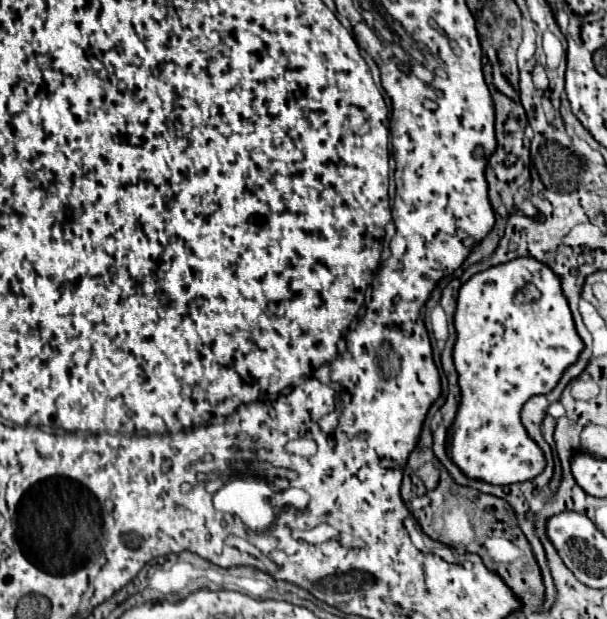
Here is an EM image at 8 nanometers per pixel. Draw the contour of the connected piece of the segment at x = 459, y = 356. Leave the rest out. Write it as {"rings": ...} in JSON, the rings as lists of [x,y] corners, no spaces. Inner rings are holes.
{"rings":[[[513,259],[509,263],[489,267],[489,269],[481,271],[481,273],[473,275],[467,283],[461,285],[459,297],[457,297],[457,309],[455,309],[455,329],[457,329],[457,339],[455,339],[455,345],[453,345],[453,361],[455,361],[455,369],[459,373],[461,401],[459,401],[459,409],[457,409],[453,425],[447,429],[449,459],[461,469],[461,473],[465,477],[479,479],[479,481],[485,481],[485,483],[491,483],[491,485],[511,485],[511,483],[521,483],[521,481],[529,481],[529,479],[537,477],[545,469],[545,457],[543,457],[541,449],[527,437],[527,431],[521,425],[521,419],[519,419],[521,407],[525,405],[525,401],[529,397],[539,395],[539,393],[549,393],[557,385],[561,373],[569,365],[573,365],[577,361],[577,357],[579,357],[579,353],[583,349],[583,341],[579,339],[579,335],[575,331],[575,323],[573,323],[571,311],[567,307],[567,299],[561,293],[559,279],[555,279],[555,273],[547,265],[543,265],[543,263],[535,261],[535,259]]]}

